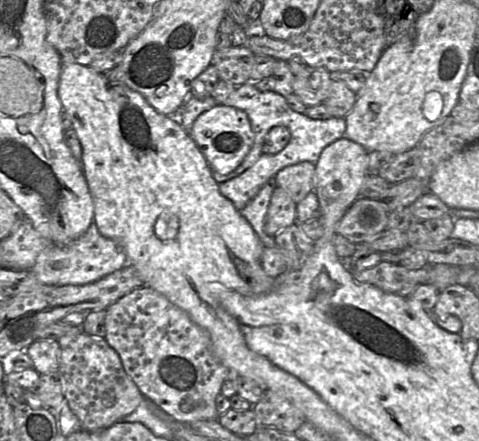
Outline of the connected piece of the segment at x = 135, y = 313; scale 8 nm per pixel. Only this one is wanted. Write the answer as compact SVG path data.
M147 286L132 290L105 311L105 340L118 353L125 372L146 398L184 424L218 419L216 398L223 382L233 375L214 354L210 334L205 328L195 323L187 312L164 295Z

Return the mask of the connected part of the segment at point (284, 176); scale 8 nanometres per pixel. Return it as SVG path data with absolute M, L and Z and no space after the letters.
M303 161L286 166L277 172L274 182L299 203L309 192L315 191L315 164Z

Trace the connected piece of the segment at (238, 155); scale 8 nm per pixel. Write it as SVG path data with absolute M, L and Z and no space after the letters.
M221 104L200 114L189 132L203 153L211 171L228 174L236 169L252 147L254 133L248 115L238 108Z

